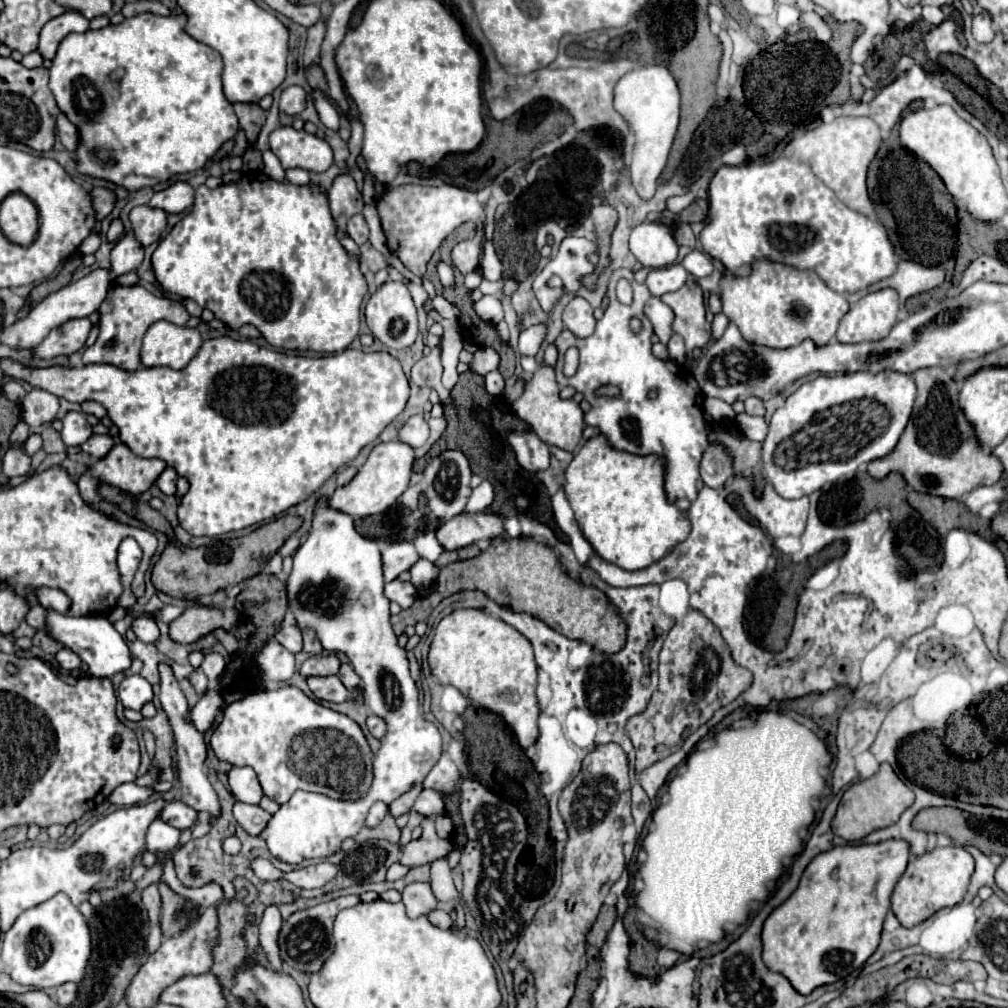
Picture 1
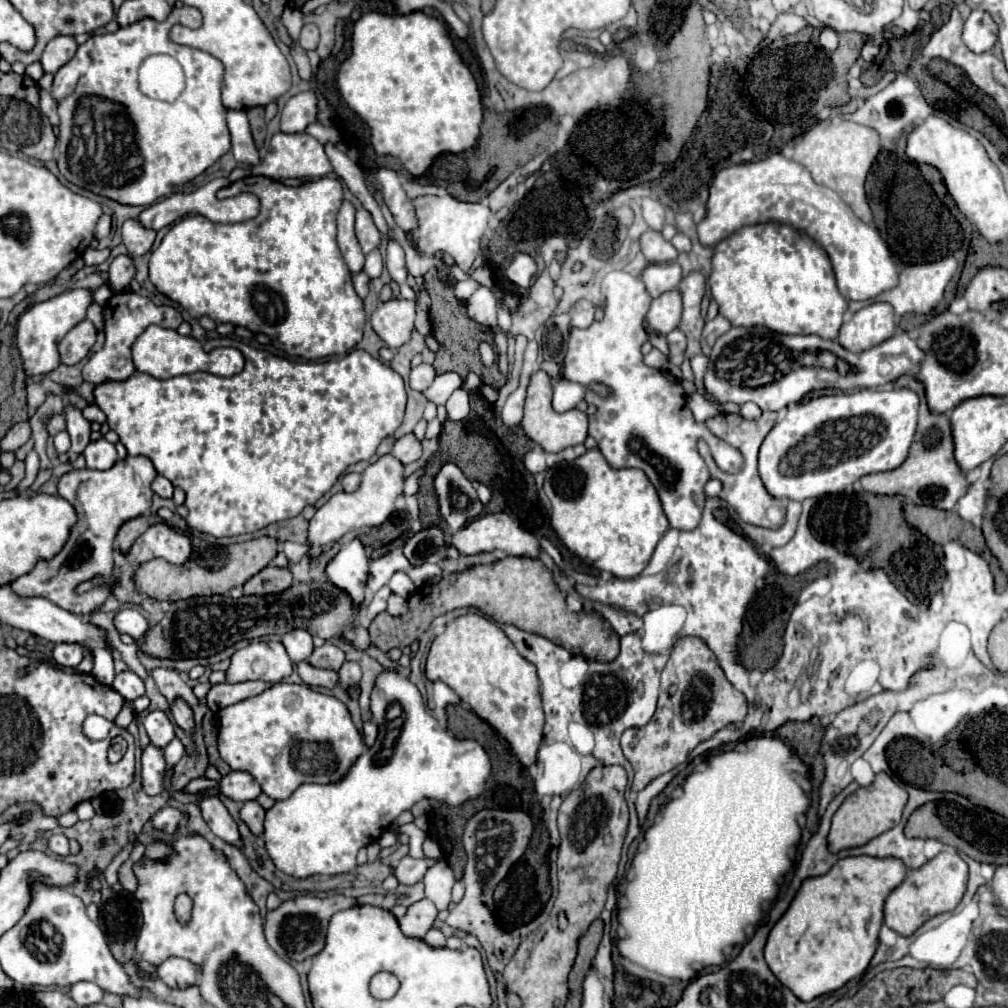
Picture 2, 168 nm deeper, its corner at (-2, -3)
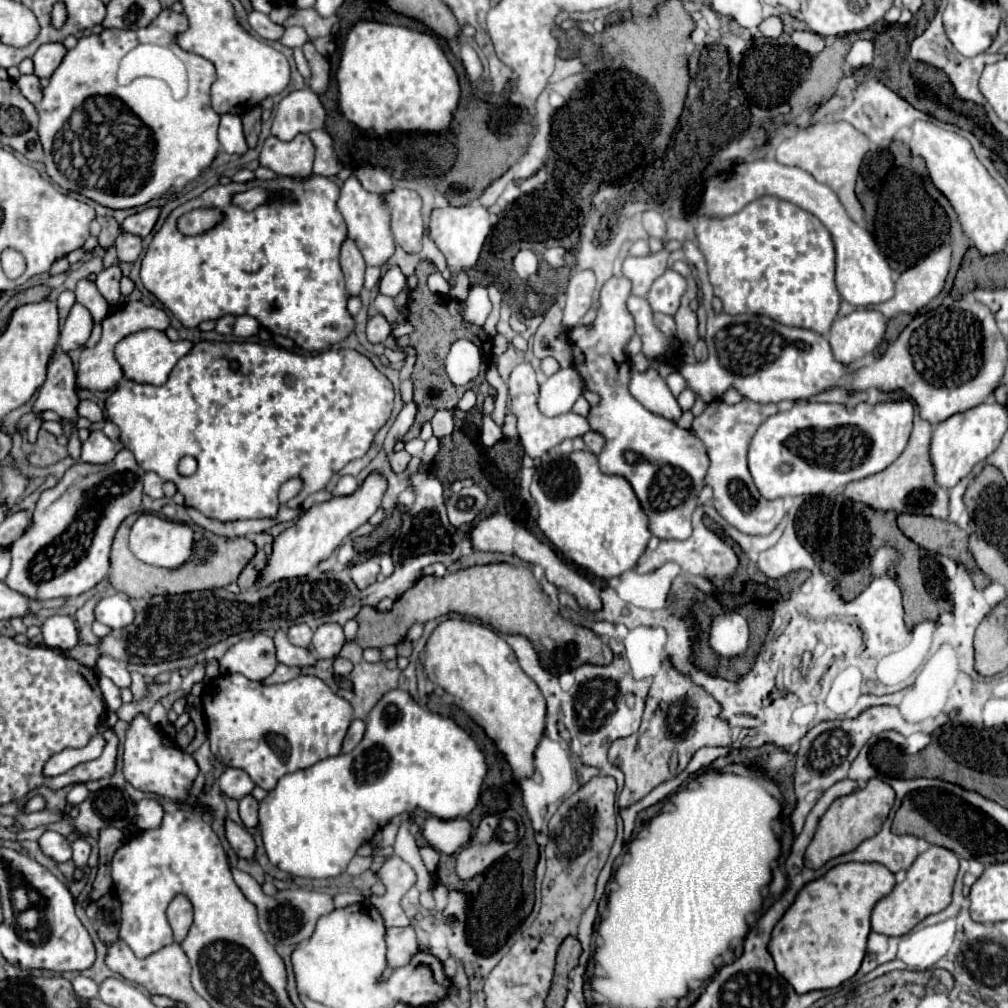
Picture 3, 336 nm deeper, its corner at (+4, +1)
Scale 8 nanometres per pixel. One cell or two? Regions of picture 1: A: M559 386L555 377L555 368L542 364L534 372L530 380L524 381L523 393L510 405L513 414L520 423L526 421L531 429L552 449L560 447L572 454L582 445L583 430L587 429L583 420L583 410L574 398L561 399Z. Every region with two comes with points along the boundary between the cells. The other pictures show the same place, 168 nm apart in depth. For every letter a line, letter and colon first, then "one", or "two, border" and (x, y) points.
A: one

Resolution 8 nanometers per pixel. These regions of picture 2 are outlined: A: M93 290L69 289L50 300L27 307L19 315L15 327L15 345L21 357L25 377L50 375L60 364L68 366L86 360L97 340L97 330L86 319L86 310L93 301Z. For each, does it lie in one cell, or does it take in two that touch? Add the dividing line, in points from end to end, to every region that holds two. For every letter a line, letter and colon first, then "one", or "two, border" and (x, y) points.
A: two, border (85, 319), (82, 319), (59, 342), (58, 351), (61, 363)

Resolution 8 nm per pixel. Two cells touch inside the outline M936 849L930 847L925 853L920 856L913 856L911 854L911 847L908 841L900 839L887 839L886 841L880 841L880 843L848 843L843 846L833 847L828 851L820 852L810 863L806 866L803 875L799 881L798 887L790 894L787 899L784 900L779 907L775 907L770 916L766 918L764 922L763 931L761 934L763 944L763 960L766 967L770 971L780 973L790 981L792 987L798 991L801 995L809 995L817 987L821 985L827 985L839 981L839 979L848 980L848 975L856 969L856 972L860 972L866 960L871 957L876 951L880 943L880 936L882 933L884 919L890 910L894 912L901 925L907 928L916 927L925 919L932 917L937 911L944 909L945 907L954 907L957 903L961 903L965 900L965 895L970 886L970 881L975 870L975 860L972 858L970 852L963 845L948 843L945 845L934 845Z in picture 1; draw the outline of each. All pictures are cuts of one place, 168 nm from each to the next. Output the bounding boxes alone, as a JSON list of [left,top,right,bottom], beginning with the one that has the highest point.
[[761,839,912,995],[891,845,975,927]]

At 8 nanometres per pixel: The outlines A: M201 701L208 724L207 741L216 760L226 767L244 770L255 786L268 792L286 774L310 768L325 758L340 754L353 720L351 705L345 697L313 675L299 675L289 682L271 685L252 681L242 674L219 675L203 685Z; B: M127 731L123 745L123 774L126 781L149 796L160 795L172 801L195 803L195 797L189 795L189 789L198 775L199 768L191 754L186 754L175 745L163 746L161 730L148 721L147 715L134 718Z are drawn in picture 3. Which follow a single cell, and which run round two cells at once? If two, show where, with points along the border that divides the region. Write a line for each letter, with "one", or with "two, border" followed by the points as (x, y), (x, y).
A: one
B: one

